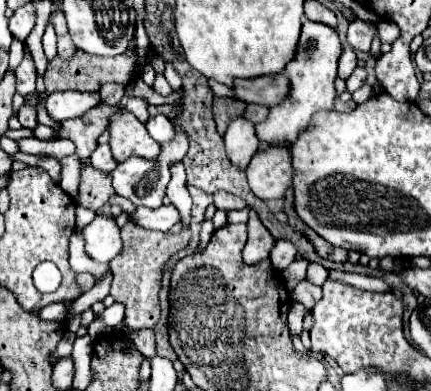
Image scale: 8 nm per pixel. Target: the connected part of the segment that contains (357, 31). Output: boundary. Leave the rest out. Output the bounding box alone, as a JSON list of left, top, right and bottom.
[347,19,375,51]

